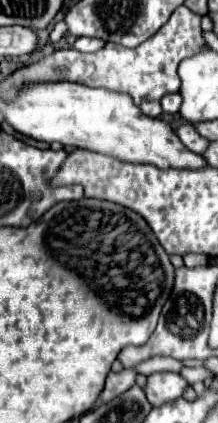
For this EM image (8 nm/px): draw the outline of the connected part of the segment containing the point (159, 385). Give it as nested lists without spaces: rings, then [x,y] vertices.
[[[164,371],[164,373],[152,373],[148,377],[148,385],[144,387],[144,393],[154,407],[160,407],[164,403],[172,403],[180,399],[188,387],[190,387],[188,381],[180,373]]]

